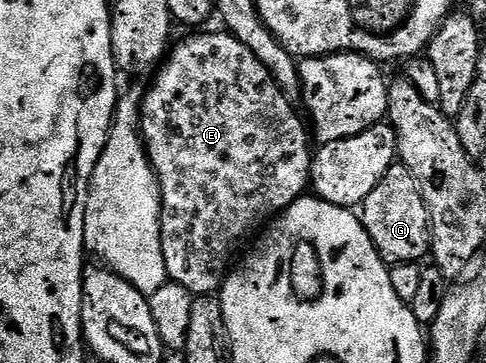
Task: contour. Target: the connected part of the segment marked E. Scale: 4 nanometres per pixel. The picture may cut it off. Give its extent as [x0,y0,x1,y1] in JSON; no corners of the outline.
[140,29,312,297]

